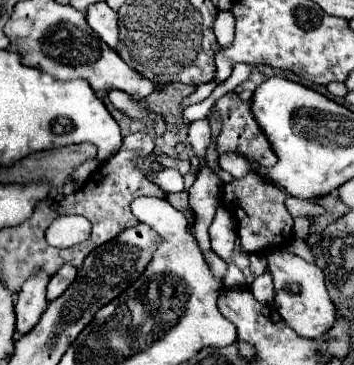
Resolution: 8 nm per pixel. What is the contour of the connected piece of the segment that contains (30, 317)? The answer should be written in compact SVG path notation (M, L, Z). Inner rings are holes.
M38 269L36 273L32 273L16 299L16 331L20 335L28 333L42 317L48 301L46 301L46 285L50 281L50 275L44 269Z

